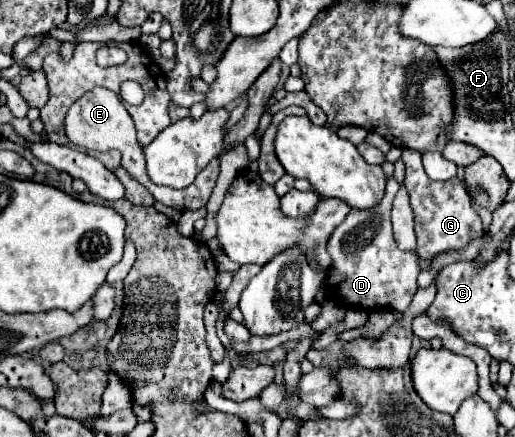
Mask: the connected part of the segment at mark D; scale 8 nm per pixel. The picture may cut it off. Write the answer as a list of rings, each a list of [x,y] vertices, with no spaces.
[[[388,178],[382,204],[372,208],[372,212],[358,212],[356,208],[350,210],[346,220],[336,228],[336,234],[332,234],[332,238],[328,240],[328,252],[334,264],[326,282],[330,288],[334,288],[334,296],[338,296],[350,308],[390,308],[402,312],[404,308],[408,308],[412,296],[418,290],[418,256],[416,252],[402,252],[400,248],[396,248],[392,236],[390,210],[396,192],[398,182],[394,178]]]

